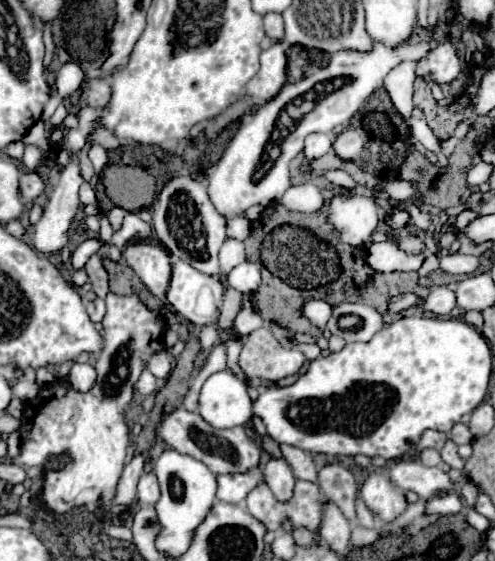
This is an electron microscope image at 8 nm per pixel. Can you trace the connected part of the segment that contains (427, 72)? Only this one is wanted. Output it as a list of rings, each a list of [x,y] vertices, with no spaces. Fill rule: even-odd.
[[[443,40],[441,44],[435,44],[427,56],[417,60],[415,74],[429,84],[435,82],[443,86],[455,82],[461,76],[467,76],[467,70],[461,64],[457,46],[451,40]]]

